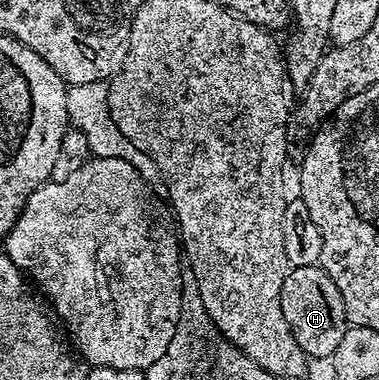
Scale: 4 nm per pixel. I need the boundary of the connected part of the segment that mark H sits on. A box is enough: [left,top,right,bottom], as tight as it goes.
[281,265,349,359]

